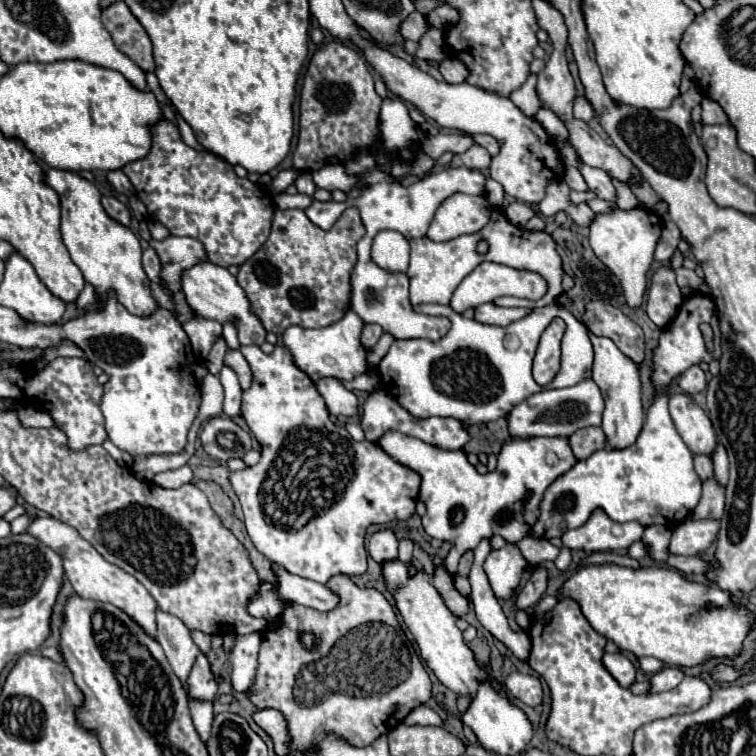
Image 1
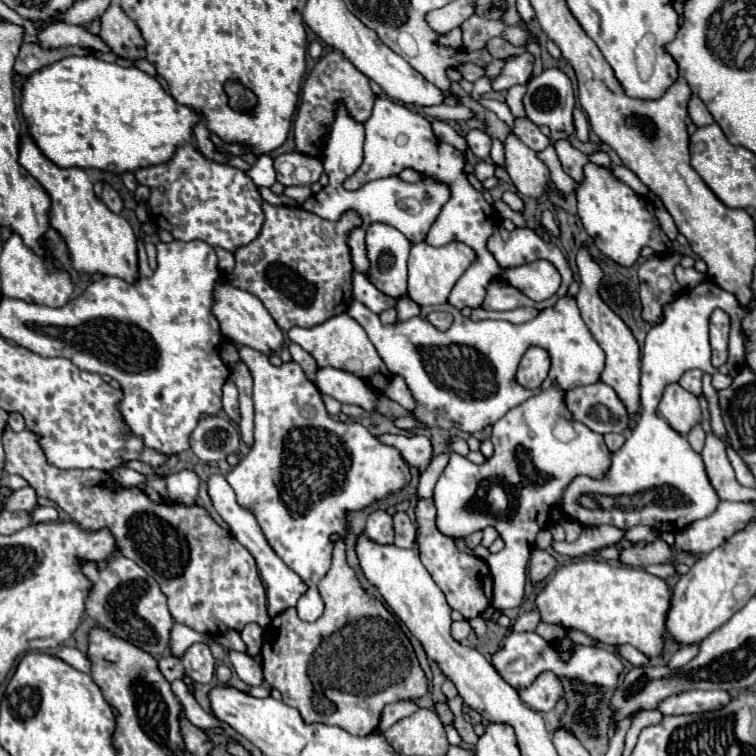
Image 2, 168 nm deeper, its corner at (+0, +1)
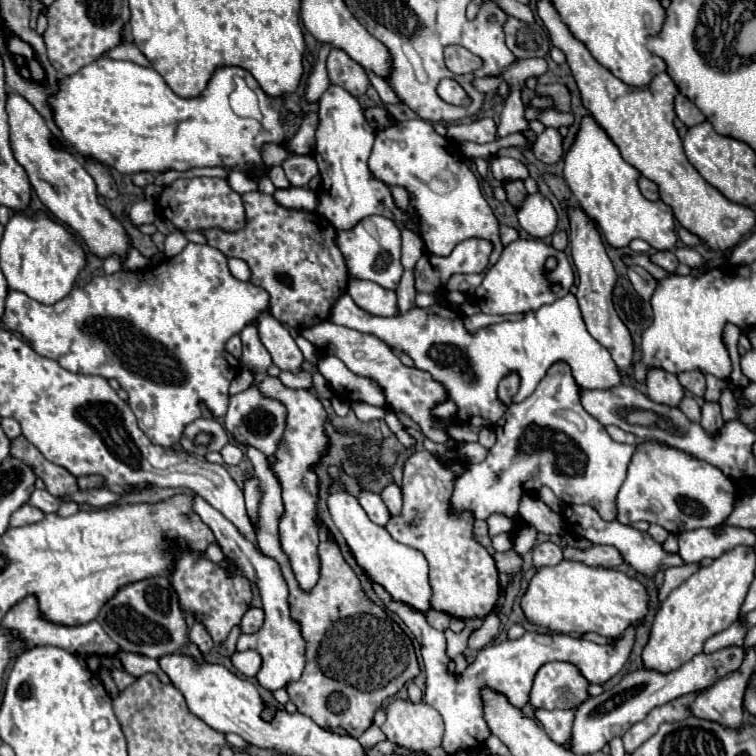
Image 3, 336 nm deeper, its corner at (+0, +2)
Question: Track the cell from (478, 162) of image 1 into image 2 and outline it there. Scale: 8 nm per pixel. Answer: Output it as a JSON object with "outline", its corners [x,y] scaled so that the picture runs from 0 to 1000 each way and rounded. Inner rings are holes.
{"outline":[[[623,173],[618,181],[618,192],[620,197],[628,202],[628,208],[634,210],[644,210],[647,208],[647,197],[649,197],[649,184],[642,173]]]}

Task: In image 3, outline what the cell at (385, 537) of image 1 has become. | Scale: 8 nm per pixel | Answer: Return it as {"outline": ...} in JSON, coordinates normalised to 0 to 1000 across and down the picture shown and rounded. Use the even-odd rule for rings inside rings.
{"outline":[[[478,648],[475,651],[475,667],[480,669],[480,675],[485,677],[485,683],[496,690],[496,693],[504,693],[509,696],[512,688],[515,688],[515,675],[509,669],[509,664],[504,661],[504,656],[499,651],[491,651],[491,648]]]}

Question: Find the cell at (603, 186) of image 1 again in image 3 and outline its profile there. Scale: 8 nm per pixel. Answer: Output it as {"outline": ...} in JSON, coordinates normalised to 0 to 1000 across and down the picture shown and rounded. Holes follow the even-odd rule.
{"outline":[[[721,169],[705,188],[705,204],[721,217],[734,217],[742,209],[742,177],[734,169]]]}

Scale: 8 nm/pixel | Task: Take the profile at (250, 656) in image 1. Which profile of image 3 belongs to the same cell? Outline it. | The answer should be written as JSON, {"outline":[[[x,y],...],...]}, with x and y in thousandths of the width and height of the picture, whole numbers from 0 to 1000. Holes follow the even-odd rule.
{"outline":[[[332,802],[332,804],[321,812],[321,817],[319,817],[319,836],[335,839],[335,836],[340,836],[345,828],[348,828],[348,807]]]}

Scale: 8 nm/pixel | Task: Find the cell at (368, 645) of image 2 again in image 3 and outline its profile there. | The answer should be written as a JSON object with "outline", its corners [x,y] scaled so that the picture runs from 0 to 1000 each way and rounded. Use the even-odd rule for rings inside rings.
{"outline":[[[327,593],[327,603],[335,614],[335,627],[345,635],[345,646],[351,646],[351,656],[345,661],[345,683],[340,690],[340,720],[345,725],[348,733],[361,735],[374,754],[374,762],[382,772],[382,799],[385,799],[385,810],[388,817],[398,825],[401,841],[406,847],[406,878],[403,878],[403,889],[398,894],[398,899],[380,905],[380,915],[385,929],[393,934],[393,939],[401,947],[409,947],[419,960],[425,963],[456,963],[464,974],[478,974],[493,955],[493,944],[496,939],[507,931],[507,926],[522,921],[541,899],[546,899],[549,894],[554,894],[554,878],[549,870],[549,860],[546,852],[541,847],[541,841],[528,831],[528,825],[522,825],[515,812],[493,799],[483,783],[478,780],[478,770],[472,765],[472,759],[462,751],[462,746],[456,743],[451,728],[446,725],[446,720],[435,720],[435,717],[422,717],[422,767],[419,772],[406,783],[398,780],[396,770],[390,767],[390,759],[385,754],[382,738],[372,725],[369,717],[369,688],[377,677],[374,672],[374,659],[372,659],[372,643],[364,632],[364,627],[358,624],[351,603],[345,603],[345,598],[340,598],[337,593]]]}

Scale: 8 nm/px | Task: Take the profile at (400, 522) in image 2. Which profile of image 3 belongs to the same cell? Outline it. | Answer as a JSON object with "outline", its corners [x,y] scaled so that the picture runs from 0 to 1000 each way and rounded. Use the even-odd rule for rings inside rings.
{"outline":[[[515,640],[512,646],[507,646],[504,659],[507,659],[507,664],[512,667],[512,672],[520,683],[525,683],[525,677],[530,677],[533,664],[530,664],[530,648],[528,648],[525,640]]]}

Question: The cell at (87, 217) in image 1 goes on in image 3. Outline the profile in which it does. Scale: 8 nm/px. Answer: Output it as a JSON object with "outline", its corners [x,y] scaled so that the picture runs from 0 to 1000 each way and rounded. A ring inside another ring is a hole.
{"outline":[[[9,119],[7,146],[12,151],[17,204],[22,214],[33,222],[41,246],[46,249],[52,265],[62,272],[62,278],[75,291],[97,302],[112,317],[123,336],[134,341],[157,336],[160,341],[165,341],[171,331],[168,307],[160,299],[160,294],[139,272],[131,270],[126,241],[107,217],[107,212],[99,209],[99,204],[89,201],[83,193],[67,190],[70,175],[65,172],[60,156],[30,127]]]}

